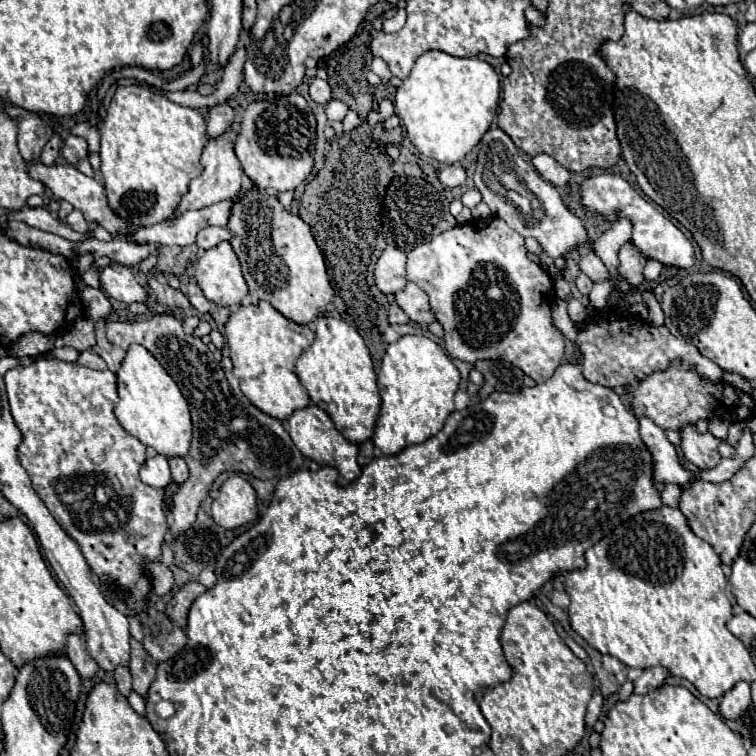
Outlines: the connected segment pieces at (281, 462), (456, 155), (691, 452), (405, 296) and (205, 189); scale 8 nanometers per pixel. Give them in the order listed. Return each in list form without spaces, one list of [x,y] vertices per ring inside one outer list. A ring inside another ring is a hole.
[[[159,315],[133,323],[109,323],[105,333],[109,343],[121,347],[123,351],[127,351],[133,343],[143,345],[173,377],[173,381],[183,387],[183,395],[189,399],[187,403],[193,417],[193,441],[191,451],[185,457],[189,465],[189,479],[173,497],[173,537],[185,533],[185,529],[191,527],[201,501],[209,493],[211,483],[223,471],[251,473],[257,479],[283,479],[303,467],[303,455],[293,445],[283,423],[277,427],[277,419],[261,413],[255,405],[251,405],[249,399],[243,397],[237,381],[231,383],[223,369],[215,369],[217,363],[209,347],[199,337],[187,335],[179,319],[171,315]]]
[[[443,51],[423,53],[411,75],[395,93],[395,111],[409,141],[435,163],[459,163],[481,141],[499,107],[501,81],[493,67],[477,57],[451,57]]]
[[[687,423],[679,429],[681,433],[681,451],[685,459],[689,459],[699,469],[711,469],[721,461],[721,455],[717,451],[719,439],[713,437],[709,431],[699,433],[693,423]]]
[[[407,283],[407,287],[395,295],[395,301],[409,315],[409,319],[413,323],[429,325],[429,323],[437,321],[429,307],[429,297],[415,283]]]
[[[237,129],[235,131],[225,131],[225,135],[221,135],[221,139],[209,139],[203,153],[201,153],[201,165],[203,165],[203,173],[193,179],[189,183],[189,191],[183,195],[179,207],[175,213],[183,213],[189,209],[201,209],[201,207],[209,207],[213,203],[225,201],[225,199],[233,199],[233,195],[237,195],[241,191],[241,183],[243,183],[243,167],[239,163],[239,159],[233,159],[233,143],[237,139]]]

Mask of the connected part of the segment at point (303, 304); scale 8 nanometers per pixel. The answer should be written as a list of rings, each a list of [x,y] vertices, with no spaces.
[[[251,187],[237,195],[229,219],[229,231],[235,235],[235,253],[249,285],[251,303],[267,301],[277,307],[281,315],[301,325],[307,325],[313,317],[325,313],[335,293],[327,275],[325,259],[309,225],[301,217],[283,209],[275,195]]]

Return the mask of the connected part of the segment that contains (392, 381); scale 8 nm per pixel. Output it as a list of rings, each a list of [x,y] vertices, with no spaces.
[[[405,335],[389,345],[377,375],[381,411],[373,431],[373,443],[383,455],[395,455],[405,445],[417,445],[437,435],[445,419],[455,411],[453,397],[459,389],[461,373],[445,351],[423,335]]]

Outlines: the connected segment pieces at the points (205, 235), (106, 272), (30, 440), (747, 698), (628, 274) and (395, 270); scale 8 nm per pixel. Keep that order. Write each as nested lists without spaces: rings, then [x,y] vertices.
[[[205,227],[197,235],[197,247],[207,251],[209,247],[217,247],[217,243],[221,241],[231,241],[231,237],[233,235],[223,227]]]
[[[111,263],[107,267],[97,267],[95,271],[99,273],[99,281],[101,281],[101,289],[123,303],[133,303],[133,301],[141,301],[145,303],[147,295],[143,291],[143,287],[135,281],[135,275],[129,267],[119,265],[119,263]]]
[[[41,359],[33,365],[7,371],[5,385],[11,415],[23,433],[17,455],[35,491],[65,533],[79,543],[101,585],[115,583],[121,589],[129,589],[125,605],[131,611],[141,609],[143,601],[149,597],[149,579],[143,575],[141,563],[161,559],[161,543],[165,541],[167,521],[163,513],[163,493],[139,479],[141,463],[145,463],[145,445],[137,437],[129,435],[113,413],[119,399],[117,377],[111,371],[95,371],[79,363]]]
[[[739,681],[731,691],[727,691],[723,695],[723,699],[719,701],[719,709],[717,715],[721,719],[739,719],[741,713],[749,707],[751,703],[751,691],[749,691],[749,683]]]
[[[627,242],[619,251],[619,269],[617,279],[627,281],[629,285],[643,283],[643,269],[649,259],[641,253],[631,242]]]
[[[389,243],[375,265],[375,283],[383,293],[395,295],[397,291],[401,291],[401,287],[405,287],[405,263],[407,255],[401,249],[393,247],[393,243]]]

